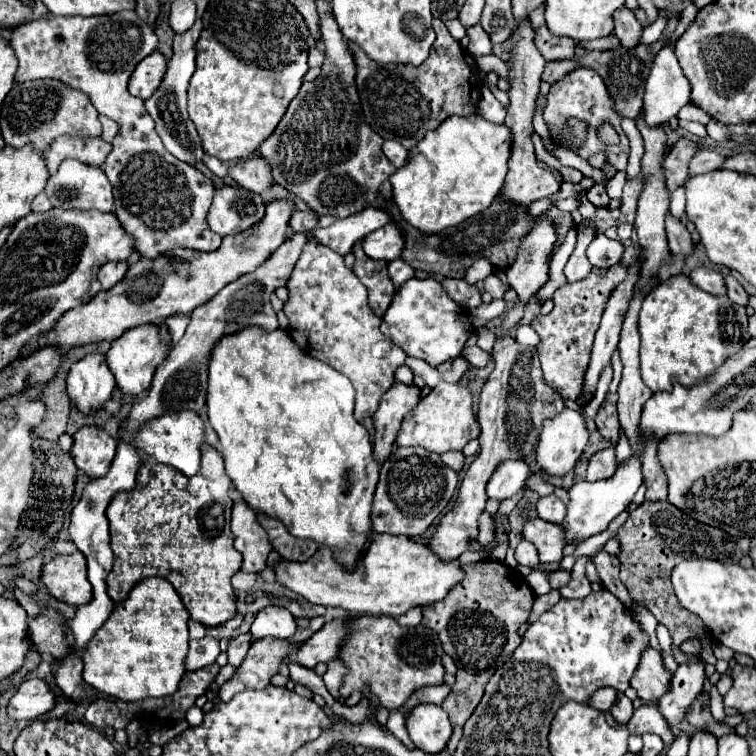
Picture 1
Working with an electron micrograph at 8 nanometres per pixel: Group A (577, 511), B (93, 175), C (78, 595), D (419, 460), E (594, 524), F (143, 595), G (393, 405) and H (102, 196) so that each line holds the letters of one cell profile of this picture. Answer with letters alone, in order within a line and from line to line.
A E
B H
C
D
F
G

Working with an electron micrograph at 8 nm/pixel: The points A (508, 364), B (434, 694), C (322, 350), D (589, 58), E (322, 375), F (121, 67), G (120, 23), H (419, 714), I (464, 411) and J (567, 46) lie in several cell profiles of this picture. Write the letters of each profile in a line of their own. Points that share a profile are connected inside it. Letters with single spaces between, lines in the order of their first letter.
A
B
C
D
E
F G
H
I
J

